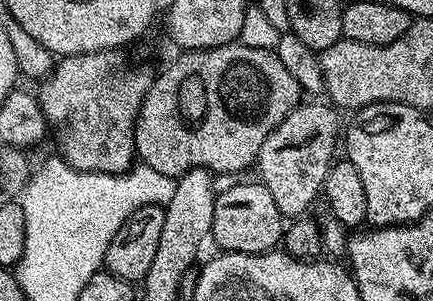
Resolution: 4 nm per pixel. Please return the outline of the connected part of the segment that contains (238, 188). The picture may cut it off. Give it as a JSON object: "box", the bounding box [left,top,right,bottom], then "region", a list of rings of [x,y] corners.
{"box":[211,181,286,255],"region":[[[259,181],[253,183],[236,183],[233,187],[221,190],[216,197],[214,217],[212,221],[211,242],[217,243],[221,252],[250,253],[260,255],[263,251],[270,251],[281,246],[284,238],[286,216],[280,212],[278,205],[274,205],[274,197],[270,197],[270,189],[266,189]]]}

